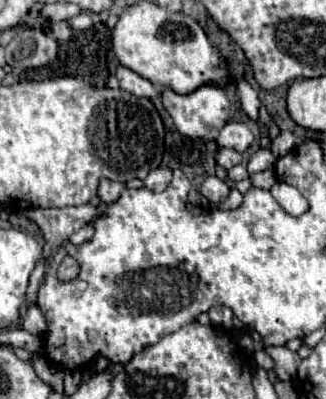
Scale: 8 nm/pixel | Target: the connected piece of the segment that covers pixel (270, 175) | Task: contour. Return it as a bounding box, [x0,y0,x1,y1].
[251,171,277,189]

